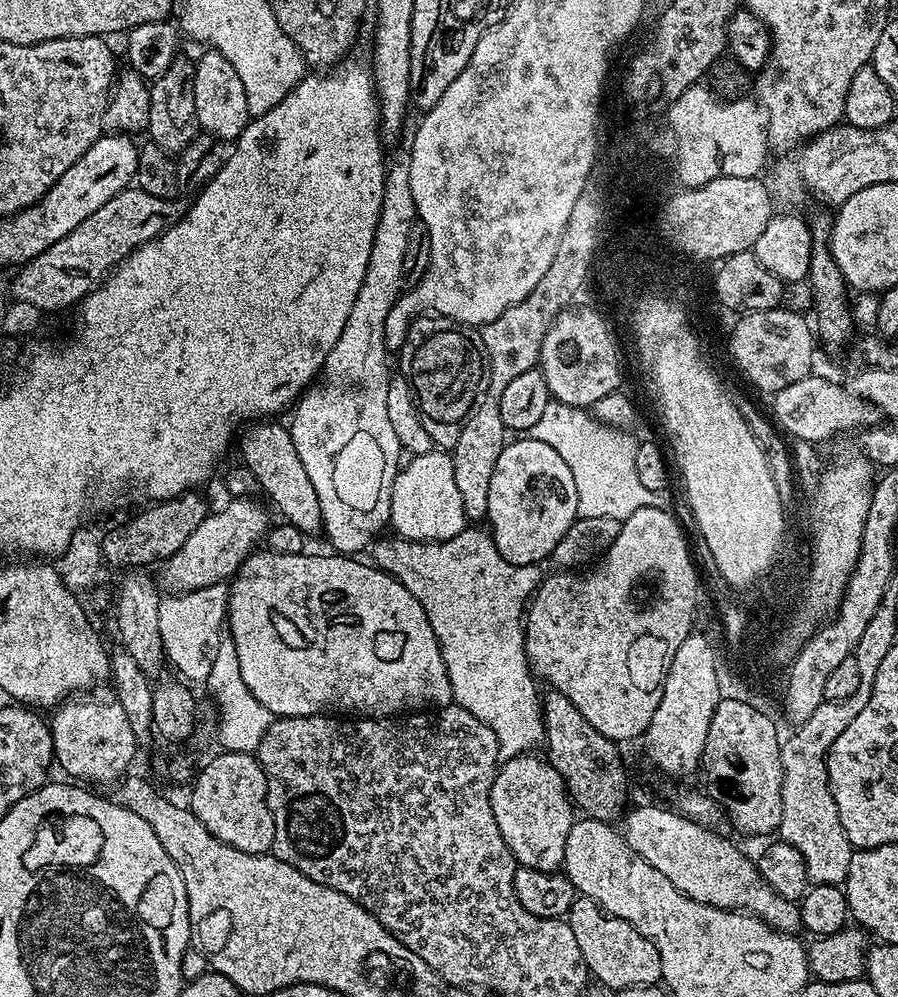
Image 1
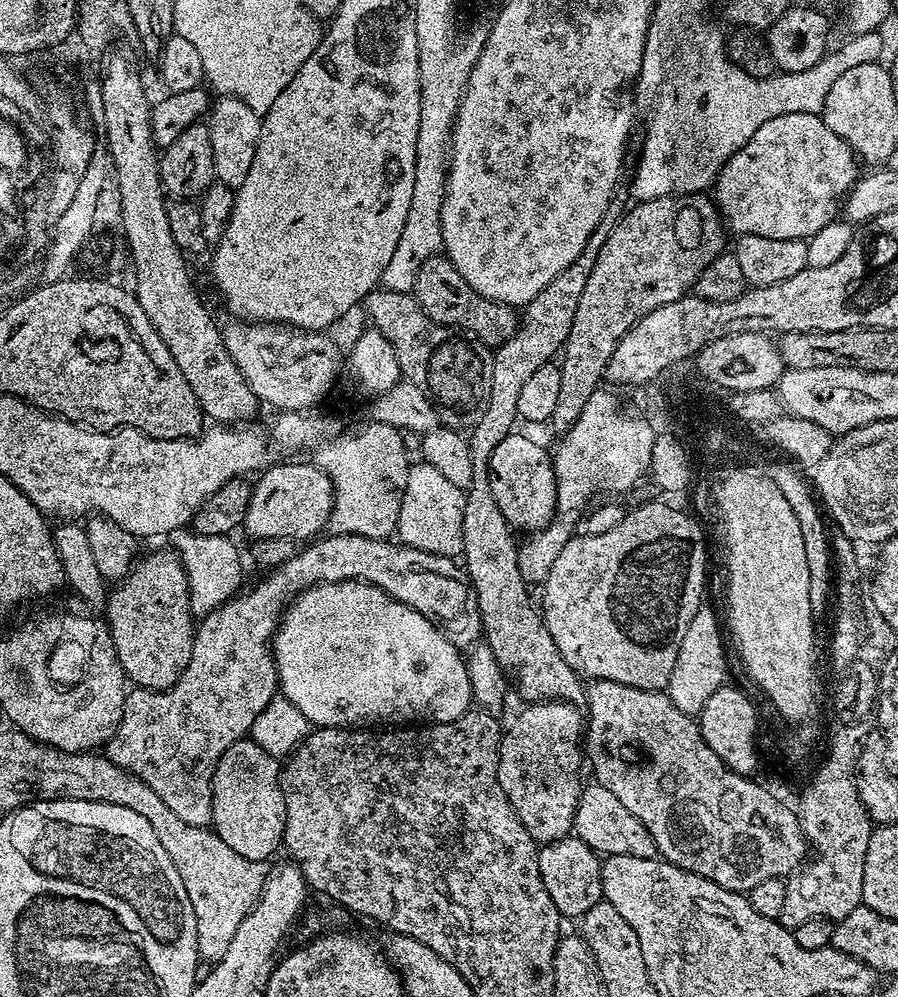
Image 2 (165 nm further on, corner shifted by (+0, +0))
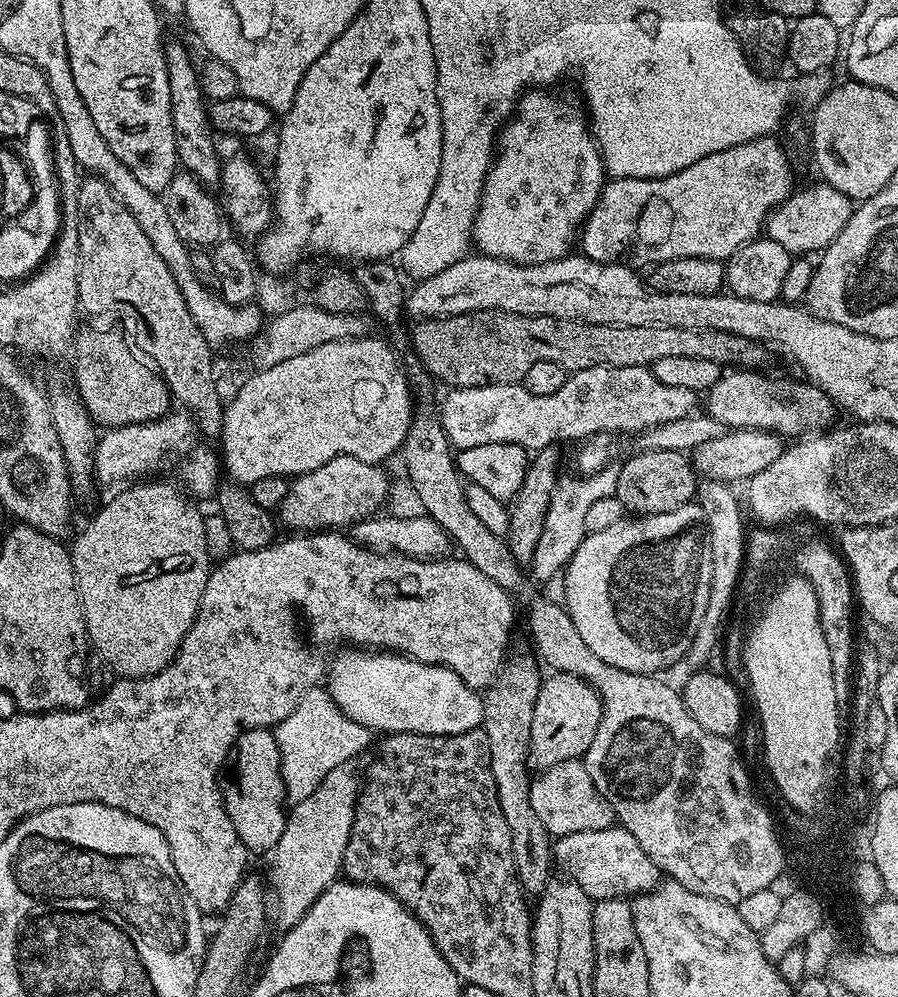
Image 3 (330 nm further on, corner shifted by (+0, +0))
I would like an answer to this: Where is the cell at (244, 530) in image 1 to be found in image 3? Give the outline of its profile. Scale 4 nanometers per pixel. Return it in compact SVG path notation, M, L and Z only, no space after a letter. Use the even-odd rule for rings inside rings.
M353 456L330 458L330 462L318 466L318 470L304 472L289 483L286 498L282 498L278 509L279 523L292 528L288 530L293 533L311 534L325 530L344 530L357 524L359 520L377 515L383 509L380 507L388 496L388 476L382 469L380 464L367 464Z

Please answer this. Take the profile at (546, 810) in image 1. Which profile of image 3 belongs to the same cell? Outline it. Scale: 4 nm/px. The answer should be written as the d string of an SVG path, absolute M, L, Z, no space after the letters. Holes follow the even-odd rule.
M565 672L545 675L538 690L538 702L534 702L534 722L530 722L528 758L531 767L543 770L583 757L590 742L594 742L594 734L598 734L603 713L603 700L582 678Z

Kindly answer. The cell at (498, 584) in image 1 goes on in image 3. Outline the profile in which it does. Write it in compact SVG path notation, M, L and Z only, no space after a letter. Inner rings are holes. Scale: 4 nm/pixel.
M605 470L596 472L592 476L581 475L580 480L561 479L557 483L550 510L546 510L546 526L542 526L542 538L538 542L538 550L534 561L534 569L542 579L548 580L551 576L559 577L567 568L574 550L583 542L586 535L586 514L590 506L601 498L614 496L616 494L616 472Z

